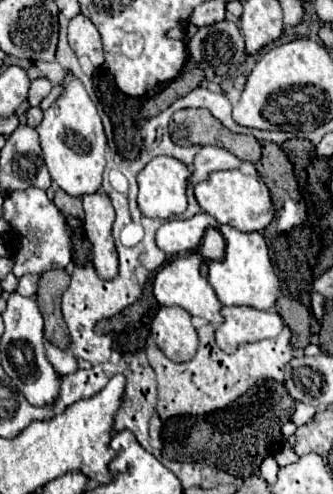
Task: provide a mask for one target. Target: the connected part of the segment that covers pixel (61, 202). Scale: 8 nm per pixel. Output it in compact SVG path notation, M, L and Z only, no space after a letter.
M57 189L53 203L55 203L55 207L57 207L59 211L63 211L65 215L73 215L73 217L83 219L83 207L81 207L81 199L79 199L79 197L71 197L71 195L67 195L65 191Z

